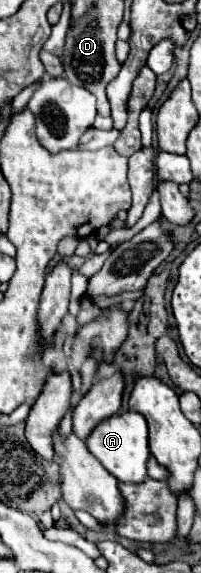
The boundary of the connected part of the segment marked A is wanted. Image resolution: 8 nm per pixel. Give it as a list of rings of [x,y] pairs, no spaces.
[[[125,411],[119,415],[107,417],[89,433],[85,443],[87,443],[87,449],[101,461],[101,465],[119,481],[125,481],[125,483],[145,481],[149,445],[147,445],[147,423],[141,413]]]

